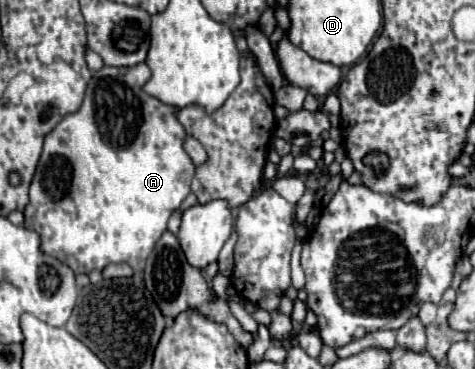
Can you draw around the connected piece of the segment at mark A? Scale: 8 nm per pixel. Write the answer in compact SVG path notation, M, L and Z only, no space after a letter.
M139 63L139 67L103 67L103 69L95 71L89 85L87 85L87 93L85 93L81 109L71 113L71 115L65 115L63 121L45 139L43 155L39 159L35 177L33 177L31 187L29 187L29 205L23 211L25 229L37 231L39 237L41 237L41 251L45 255L51 255L51 257L59 259L63 265L71 267L75 275L91 273L95 269L101 271L109 263L127 263L127 265L131 265L131 269L135 273L141 273L149 253L153 251L153 247L157 245L161 235L167 231L169 217L173 215L173 211L177 211L181 201L191 193L189 185L191 185L191 179L195 175L195 165L193 165L191 157L183 151L185 129L175 119L175 111L177 111L175 107L169 107L169 105L161 103L159 99L155 99L155 97L151 97L149 93L143 91L143 85L147 81L149 81L149 67L145 63Z

